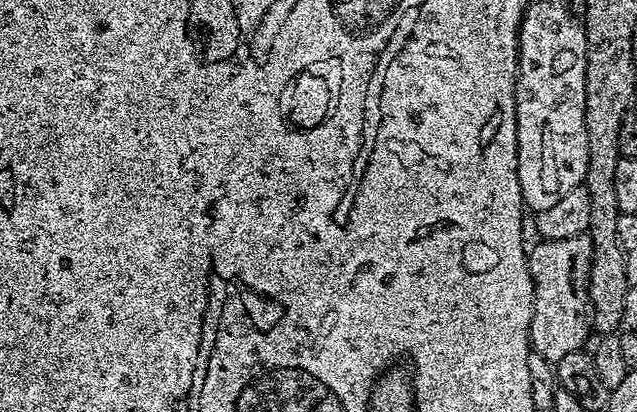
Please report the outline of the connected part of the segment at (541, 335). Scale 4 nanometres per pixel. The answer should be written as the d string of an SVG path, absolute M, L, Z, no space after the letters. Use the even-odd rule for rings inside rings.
M590 235L562 238L557 241L540 239L538 245L527 253L529 274L533 278L533 318L531 319L531 351L541 354L541 358L557 365L565 354L573 354L584 347L589 328L589 305L587 303L587 283L589 266L593 258Z

